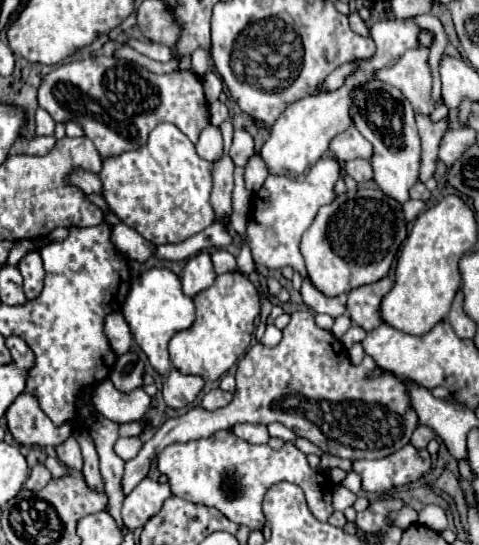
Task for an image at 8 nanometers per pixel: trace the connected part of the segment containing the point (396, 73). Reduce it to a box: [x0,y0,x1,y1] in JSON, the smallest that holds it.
[377,32,443,114]

